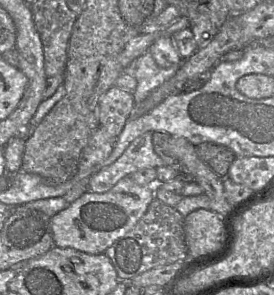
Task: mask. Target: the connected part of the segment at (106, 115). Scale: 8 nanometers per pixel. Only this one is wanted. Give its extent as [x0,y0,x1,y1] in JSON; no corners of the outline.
[99,87,135,140]

